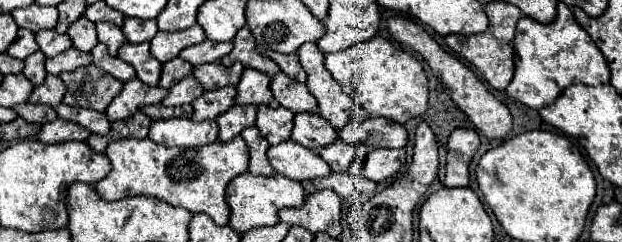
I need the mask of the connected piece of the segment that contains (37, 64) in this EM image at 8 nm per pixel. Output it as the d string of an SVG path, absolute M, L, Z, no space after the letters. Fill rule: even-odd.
M35 51L33 55L29 55L25 59L25 69L23 69L23 75L33 83L33 85L41 85L47 77L47 71L45 71L45 55L41 51Z

